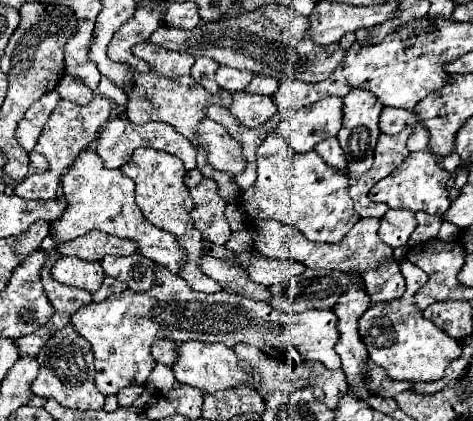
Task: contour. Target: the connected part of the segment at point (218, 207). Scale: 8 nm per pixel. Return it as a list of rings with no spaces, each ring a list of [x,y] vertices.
[[[204,178],[198,186],[190,188],[194,200],[192,218],[204,240],[214,244],[226,244],[232,236],[228,220],[224,218],[224,200],[218,194],[218,186],[212,178]]]

